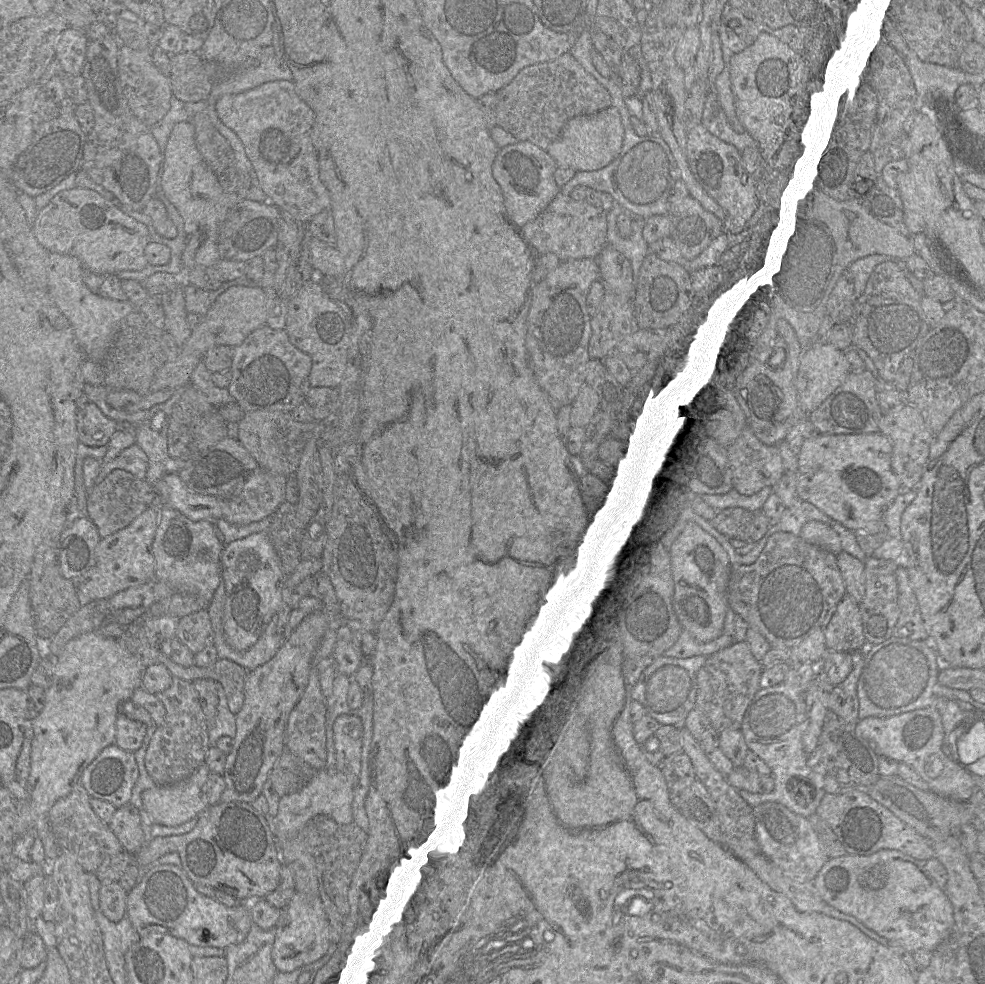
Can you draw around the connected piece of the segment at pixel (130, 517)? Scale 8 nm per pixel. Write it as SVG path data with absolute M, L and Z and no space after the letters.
M116 469L101 483L95 484L88 498L87 515L97 527L99 536L105 538L127 527L139 515L158 503L158 494L146 479Z

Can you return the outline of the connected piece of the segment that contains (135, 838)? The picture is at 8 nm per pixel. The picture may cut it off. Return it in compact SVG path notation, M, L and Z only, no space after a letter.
M131 804L116 810L109 827L129 853L137 854L146 844L140 812Z

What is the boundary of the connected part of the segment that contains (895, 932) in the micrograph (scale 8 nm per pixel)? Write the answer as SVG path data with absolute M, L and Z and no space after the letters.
M881 849L870 855L845 854L829 858L813 880L821 898L837 910L855 917L878 935L899 943L907 951L933 951L951 933L953 907L943 888L926 873L926 861L918 860L893 849Z

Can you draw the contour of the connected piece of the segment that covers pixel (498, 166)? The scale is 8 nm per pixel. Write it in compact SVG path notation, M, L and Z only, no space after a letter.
M518 141L499 149L492 165L493 177L500 185L511 220L519 227L535 219L560 192L554 179L555 159L529 141Z

